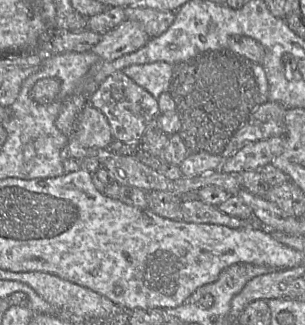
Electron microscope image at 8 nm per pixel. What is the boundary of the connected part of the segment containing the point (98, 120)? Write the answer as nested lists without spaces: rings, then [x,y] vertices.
[[[87,104],[81,112],[72,137],[84,147],[105,149],[113,139],[107,118],[91,104]]]

